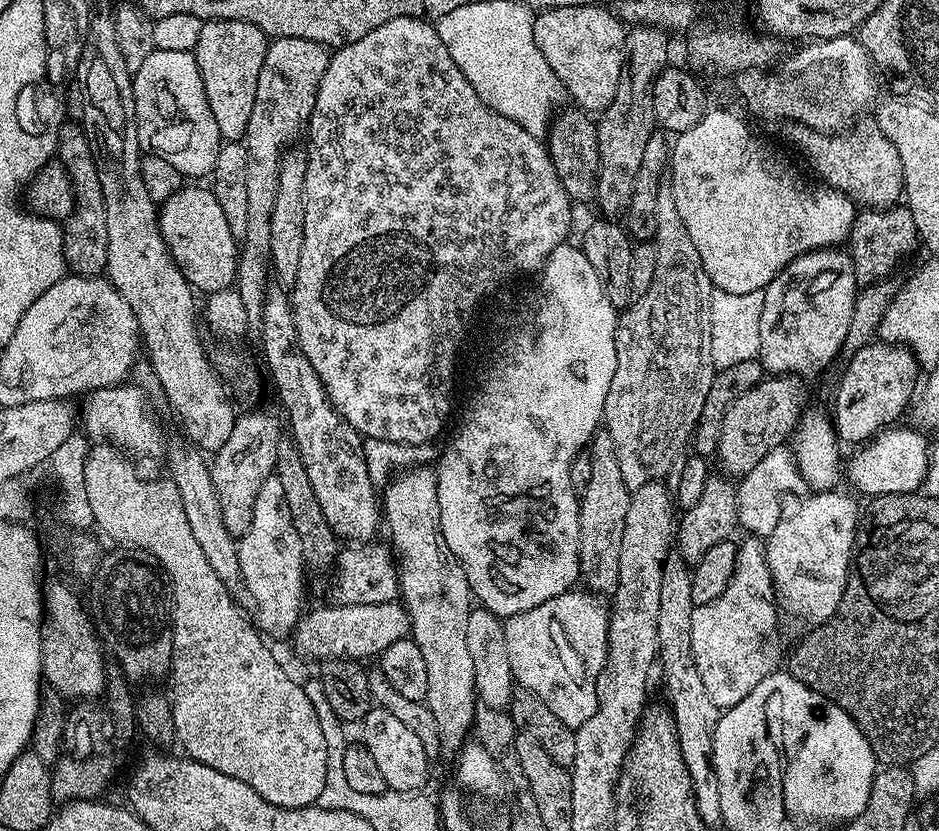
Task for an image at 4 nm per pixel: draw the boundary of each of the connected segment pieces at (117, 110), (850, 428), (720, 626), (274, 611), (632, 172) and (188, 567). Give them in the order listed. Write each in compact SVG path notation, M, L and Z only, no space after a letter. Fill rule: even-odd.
M93 15L92 21L88 23L88 33L84 39L78 71L80 71L80 92L84 95L85 118L83 119L87 121L90 128L92 123L91 131L98 145L100 192L104 195L106 210L106 238L110 238L107 279L112 281L112 285L122 294L122 298L130 302L140 323L143 345L152 358L152 368L156 378L169 404L180 415L180 420L184 423L184 432L189 436L187 439L201 452L214 454L219 448L226 446L226 438L230 438L230 430L234 430L238 412L237 409L232 409L233 397L225 381L220 379L220 373L216 371L209 353L207 351L204 353L204 344L200 341L199 330L196 329L195 298L197 297L194 295L192 285L188 283L182 270L174 262L162 238L158 205L150 198L150 194L146 194L146 182L142 182L140 173L142 149L136 125L136 99L132 89L133 73L129 72L126 62L122 59L122 50L118 50L116 21L111 15Z
M883 342L862 346L847 359L848 365L845 366L844 373L840 376L840 385L836 388L834 423L836 435L845 445L860 446L885 428L895 425L899 421L896 419L907 408L909 411L918 388L918 361L907 348Z
M744 538L748 540L739 541L736 549L736 565L732 571L732 580L714 598L714 602L696 605L694 618L690 622L690 642L694 646L694 662L698 666L698 674L702 677L714 706L722 710L734 707L762 678L766 678L771 672L777 671L780 660L780 652L772 648L768 639L772 636L772 631L776 628L776 612L778 613L778 601L774 595L772 586L772 575L768 559L764 553L765 545L756 538Z
M275 474L266 478L258 490L250 530L239 537L236 553L244 592L252 599L252 608L256 611L255 625L265 637L287 637L300 620L304 608L306 565L302 558L302 542L298 542L294 521L290 519L290 506L286 502L282 482L278 482Z
M636 26L624 37L624 65L622 78L618 78L618 91L614 102L606 111L599 113L596 133L598 134L598 178L596 179L595 207L601 208L603 215L616 218L627 209L638 170L642 166L642 154L646 142L657 131L652 105L652 87L663 68L669 67L668 40L659 28Z
M107 442L97 443L89 451L85 462L85 490L95 527L101 528L110 539L120 544L129 544L132 548L149 552L170 585L170 699L174 730L179 747L184 747L183 755L210 766L215 772L238 778L238 782L246 782L250 790L258 790L258 794L262 794L262 798L274 806L313 807L320 799L322 786L326 786L326 758L330 751L328 740L324 737L326 728L320 723L320 715L314 710L310 698L306 698L303 687L288 680L283 666L264 645L266 642L261 633L253 627L249 617L247 620L240 613L239 606L232 601L235 600L233 593L228 591L222 578L218 578L214 572L214 566L210 566L206 560L202 546L198 546L190 530L190 522L186 522L186 510L182 510L182 498L176 483L170 478L143 480L127 458L121 449Z

